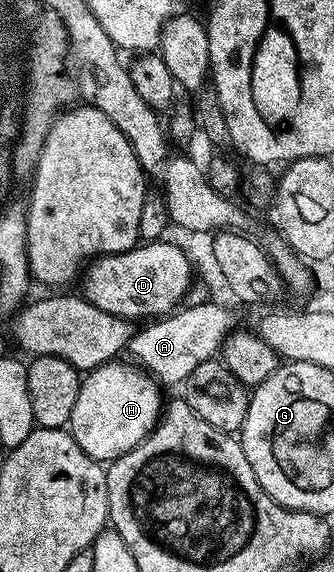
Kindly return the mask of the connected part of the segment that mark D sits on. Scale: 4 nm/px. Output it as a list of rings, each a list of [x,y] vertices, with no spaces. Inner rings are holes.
[[[151,241],[138,244],[126,253],[106,253],[89,262],[80,278],[80,292],[85,300],[89,301],[99,311],[107,311],[111,315],[138,319],[160,319],[176,310],[184,302],[185,293],[188,292],[195,281],[195,265],[189,261],[187,255],[177,246],[163,241]]]

